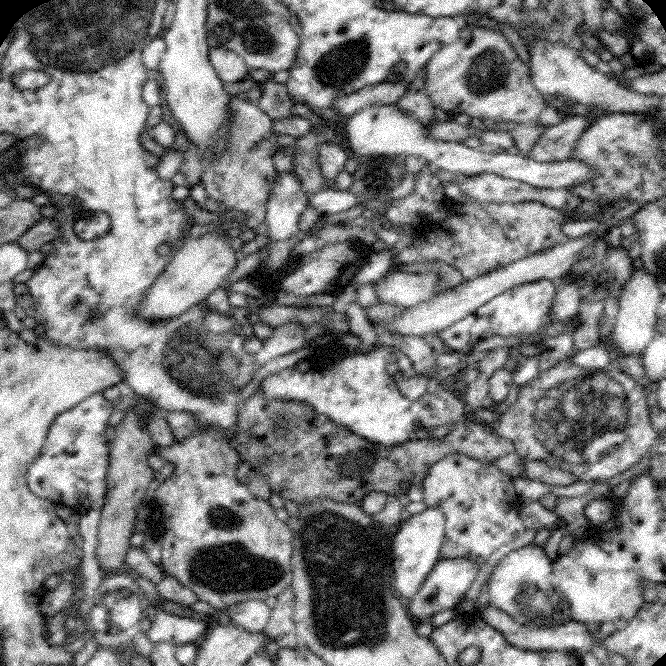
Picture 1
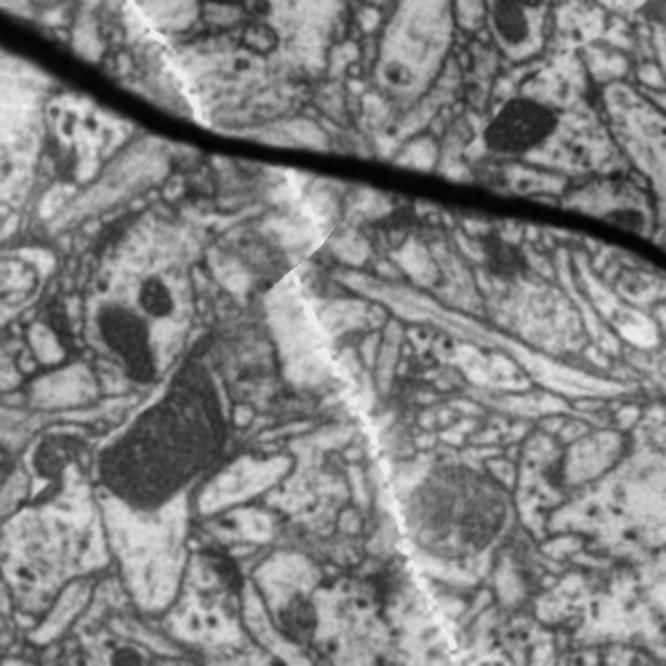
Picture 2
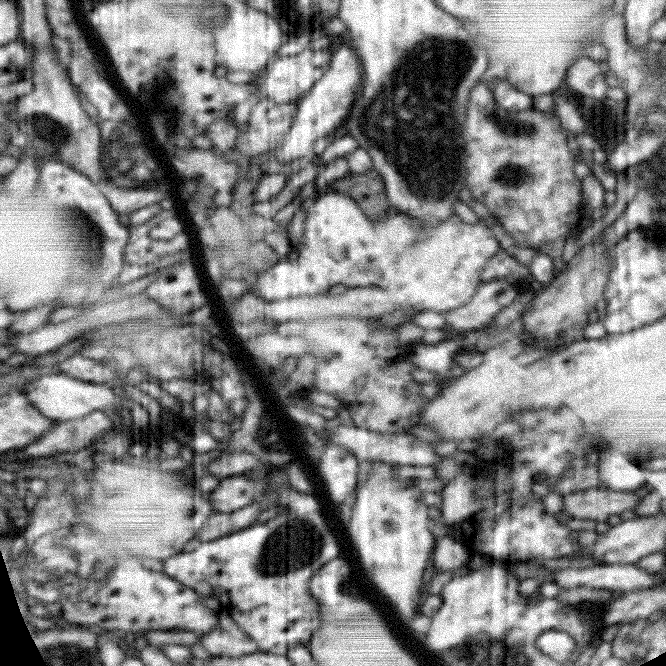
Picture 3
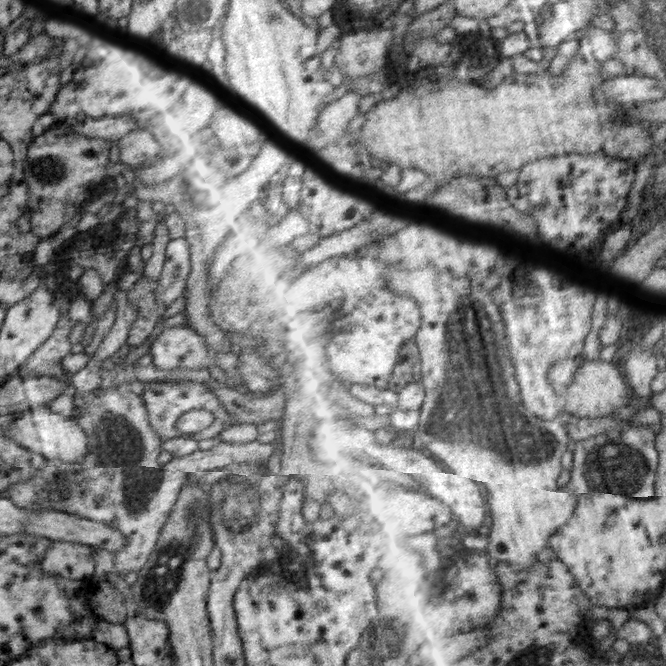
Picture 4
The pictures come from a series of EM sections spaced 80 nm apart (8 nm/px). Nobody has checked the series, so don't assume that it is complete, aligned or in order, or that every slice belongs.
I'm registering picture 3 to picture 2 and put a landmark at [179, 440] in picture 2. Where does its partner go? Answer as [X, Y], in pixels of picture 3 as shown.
[404, 110]

